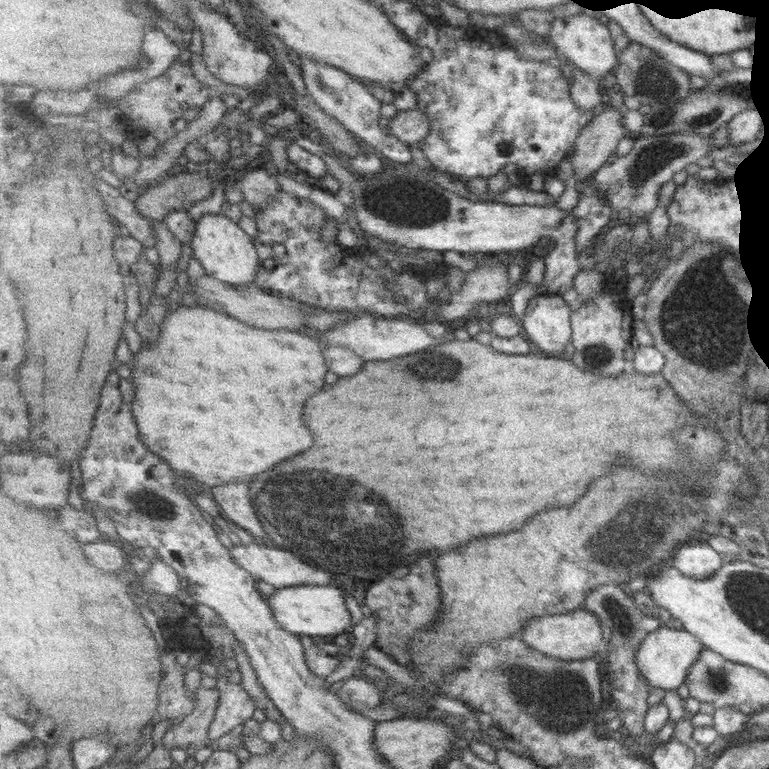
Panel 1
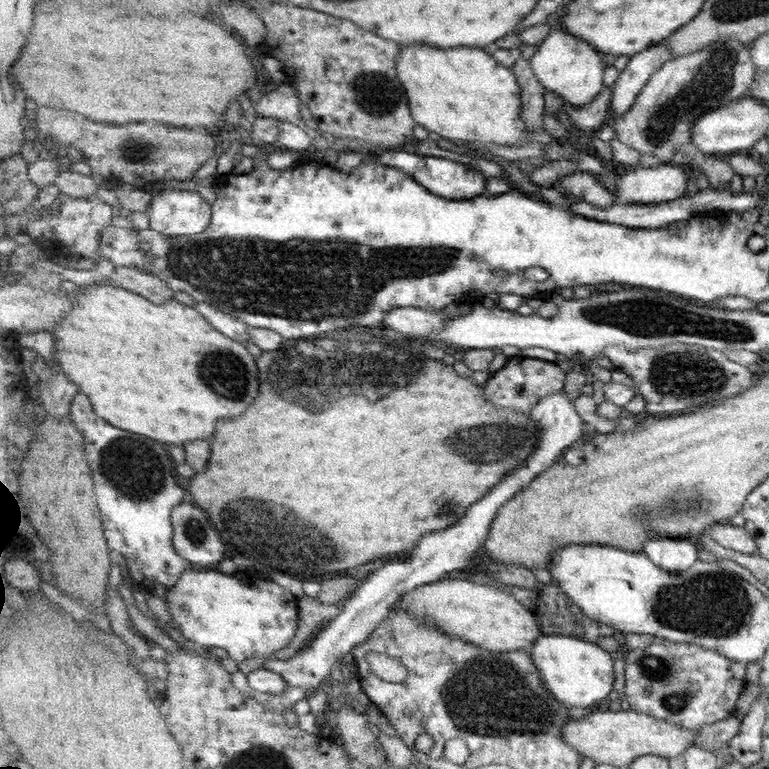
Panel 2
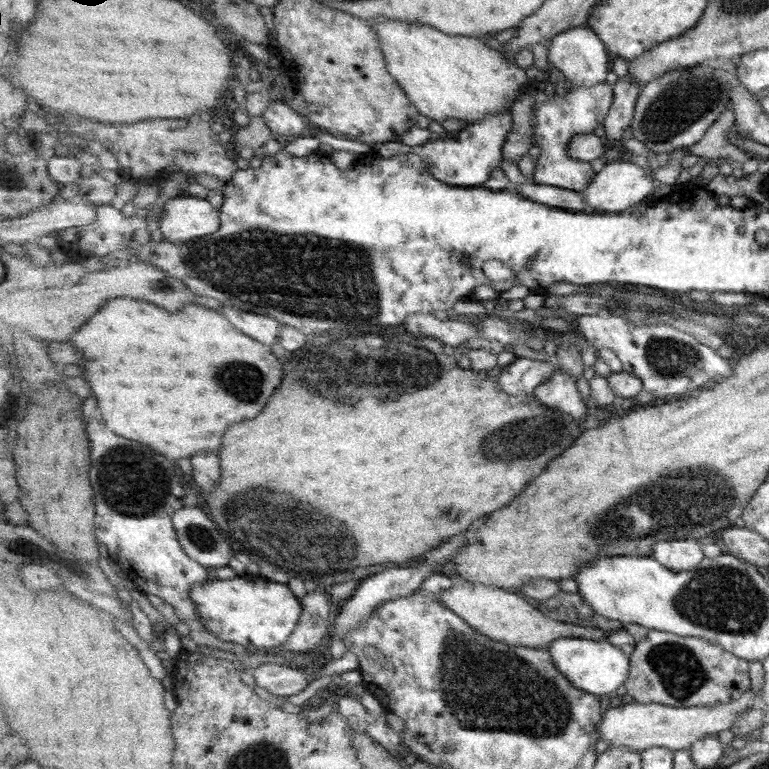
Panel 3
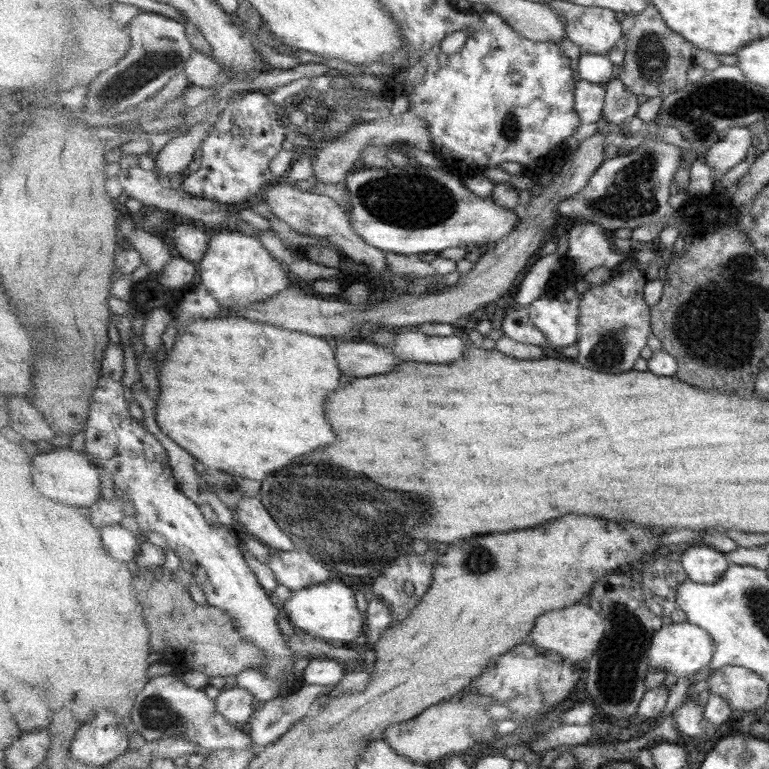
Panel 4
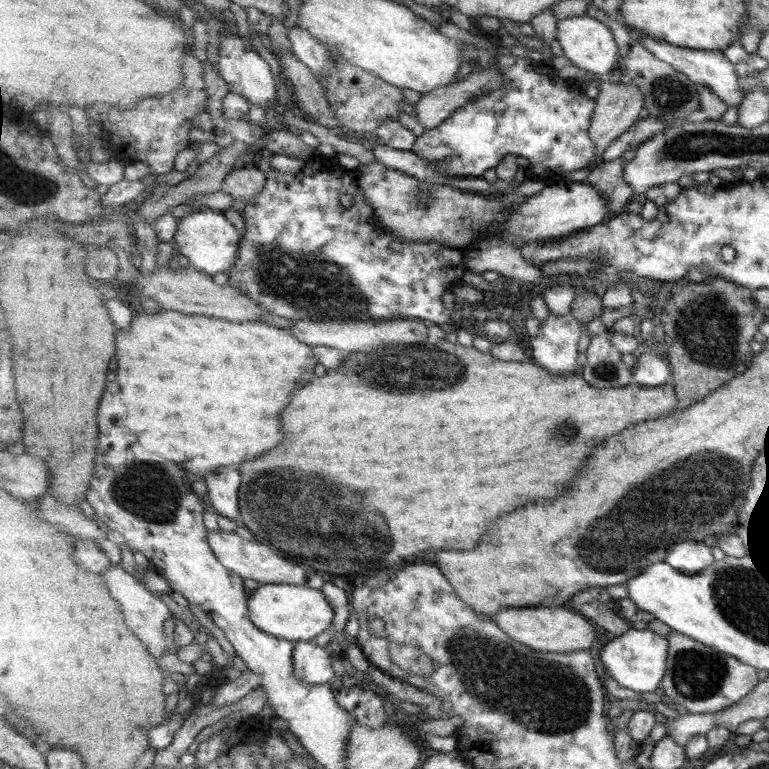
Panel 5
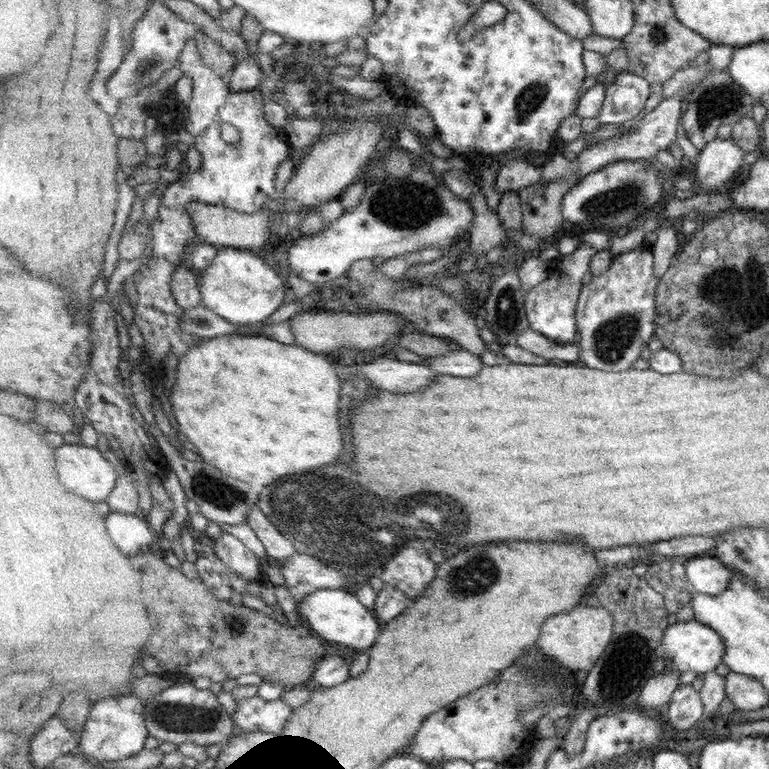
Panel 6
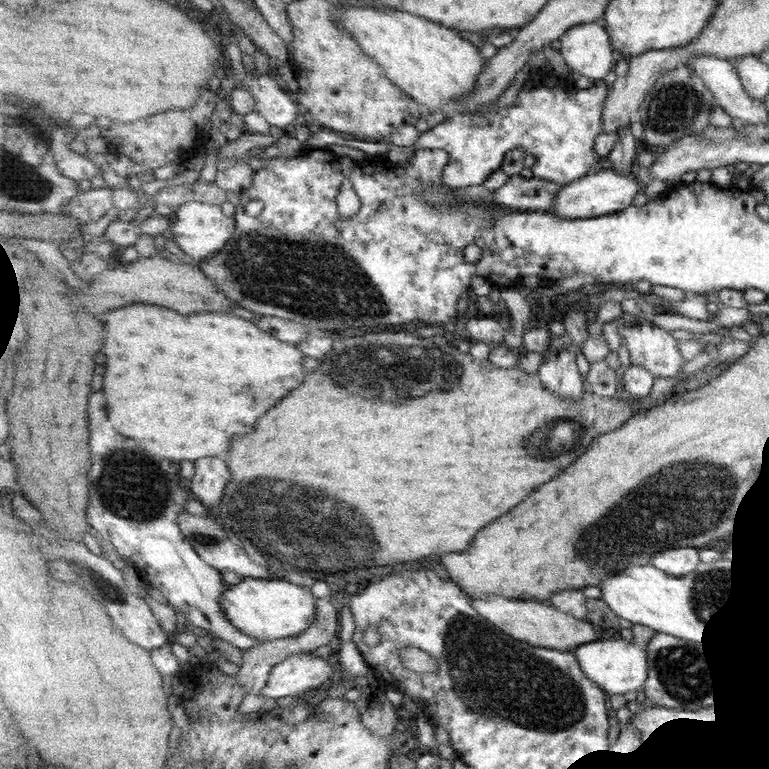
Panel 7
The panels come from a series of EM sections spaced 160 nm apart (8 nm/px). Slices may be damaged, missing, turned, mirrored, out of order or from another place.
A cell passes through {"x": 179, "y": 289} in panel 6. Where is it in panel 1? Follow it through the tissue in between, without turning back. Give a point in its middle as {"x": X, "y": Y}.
{"x": 169, "y": 247}

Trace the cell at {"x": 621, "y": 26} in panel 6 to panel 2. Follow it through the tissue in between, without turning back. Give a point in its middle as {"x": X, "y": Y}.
{"x": 568, "y": 67}

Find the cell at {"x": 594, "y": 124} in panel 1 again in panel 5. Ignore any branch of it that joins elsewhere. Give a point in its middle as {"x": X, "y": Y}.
{"x": 619, "y": 106}

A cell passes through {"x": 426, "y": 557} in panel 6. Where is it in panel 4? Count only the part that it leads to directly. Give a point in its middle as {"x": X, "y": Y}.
{"x": 415, "y": 569}

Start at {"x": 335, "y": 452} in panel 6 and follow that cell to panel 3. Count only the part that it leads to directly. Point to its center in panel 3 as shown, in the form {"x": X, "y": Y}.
{"x": 175, "y": 381}

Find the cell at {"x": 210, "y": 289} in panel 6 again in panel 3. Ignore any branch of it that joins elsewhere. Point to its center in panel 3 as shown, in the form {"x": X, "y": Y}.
{"x": 185, "y": 219}

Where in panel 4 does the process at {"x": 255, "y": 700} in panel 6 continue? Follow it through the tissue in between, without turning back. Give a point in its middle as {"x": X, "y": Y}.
{"x": 273, "y": 719}

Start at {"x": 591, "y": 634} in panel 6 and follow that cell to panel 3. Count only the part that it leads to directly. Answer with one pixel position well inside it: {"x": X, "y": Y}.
{"x": 508, "y": 617}

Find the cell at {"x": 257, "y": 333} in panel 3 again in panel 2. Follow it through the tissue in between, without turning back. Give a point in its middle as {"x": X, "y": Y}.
{"x": 233, "y": 327}

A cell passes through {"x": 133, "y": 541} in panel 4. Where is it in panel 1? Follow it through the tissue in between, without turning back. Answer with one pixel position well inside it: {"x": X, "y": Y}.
{"x": 107, "y": 556}

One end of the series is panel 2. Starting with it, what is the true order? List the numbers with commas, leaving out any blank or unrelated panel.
2, 3, 7, 5, 1, 4, 6

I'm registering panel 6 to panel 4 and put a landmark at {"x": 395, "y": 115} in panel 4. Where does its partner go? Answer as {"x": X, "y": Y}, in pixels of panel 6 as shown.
{"x": 401, "y": 107}

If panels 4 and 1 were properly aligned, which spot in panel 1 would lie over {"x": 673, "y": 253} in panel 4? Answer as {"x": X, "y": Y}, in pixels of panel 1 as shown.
{"x": 667, "y": 246}

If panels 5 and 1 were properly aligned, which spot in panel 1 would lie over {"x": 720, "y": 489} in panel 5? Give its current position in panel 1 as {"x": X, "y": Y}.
{"x": 711, "y": 489}

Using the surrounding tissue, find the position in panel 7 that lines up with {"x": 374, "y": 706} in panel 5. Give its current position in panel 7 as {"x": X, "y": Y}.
{"x": 375, "y": 701}

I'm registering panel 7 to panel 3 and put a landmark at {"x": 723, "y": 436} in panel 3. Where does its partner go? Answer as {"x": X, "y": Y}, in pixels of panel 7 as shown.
{"x": 715, "y": 441}

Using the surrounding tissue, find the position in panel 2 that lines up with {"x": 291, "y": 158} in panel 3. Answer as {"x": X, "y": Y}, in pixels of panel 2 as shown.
{"x": 290, "y": 163}

